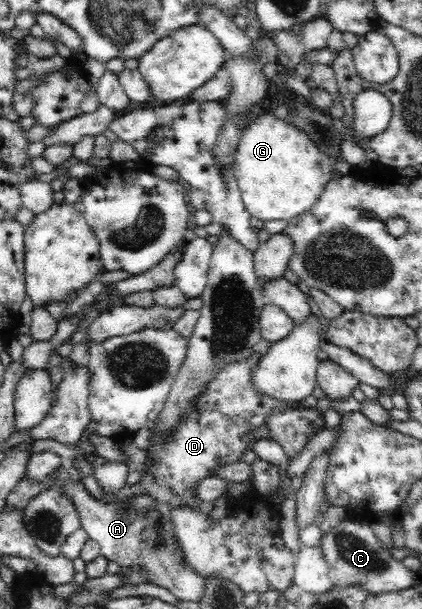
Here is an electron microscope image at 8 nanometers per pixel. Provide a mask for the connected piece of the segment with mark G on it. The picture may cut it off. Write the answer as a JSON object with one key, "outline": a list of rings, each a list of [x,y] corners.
{"outline":[[[266,112],[249,120],[234,153],[232,168],[245,209],[251,217],[266,223],[277,219],[288,221],[311,208],[317,202],[317,198],[321,196],[325,184],[329,182],[331,172],[338,167],[332,159],[321,152],[305,131],[301,131],[297,125],[293,125],[285,119],[278,118],[274,112]]]}

